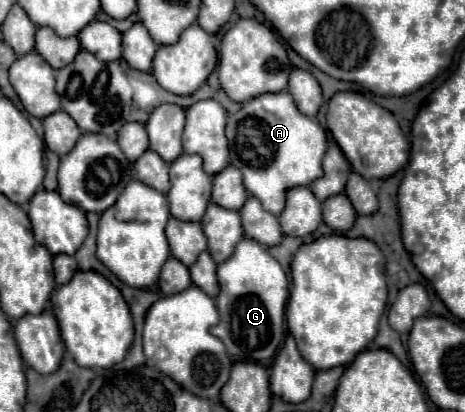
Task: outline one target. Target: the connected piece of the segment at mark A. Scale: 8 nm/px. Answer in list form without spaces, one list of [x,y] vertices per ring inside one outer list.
[[[288,92],[278,94],[262,94],[242,104],[242,108],[228,116],[226,124],[226,138],[230,142],[230,164],[236,166],[244,176],[246,190],[260,198],[262,206],[272,212],[280,214],[284,208],[284,190],[292,186],[308,186],[316,178],[322,176],[322,158],[326,152],[326,132],[318,124],[316,118],[308,118],[296,110],[296,104],[292,102],[292,96]]]

